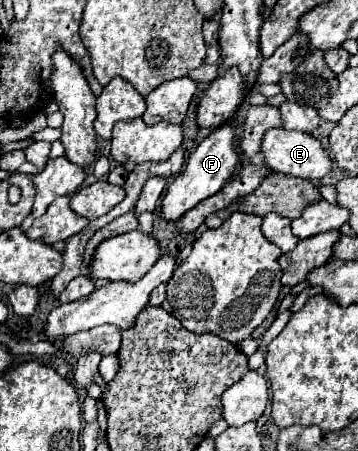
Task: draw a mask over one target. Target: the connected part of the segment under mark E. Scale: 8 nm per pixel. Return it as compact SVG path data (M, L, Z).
M272 128L264 134L262 154L264 154L266 166L272 172L282 172L282 174L304 178L310 182L322 180L332 168L332 160L328 152L322 148L322 144L312 134L306 134L306 132L290 132L284 128Z

